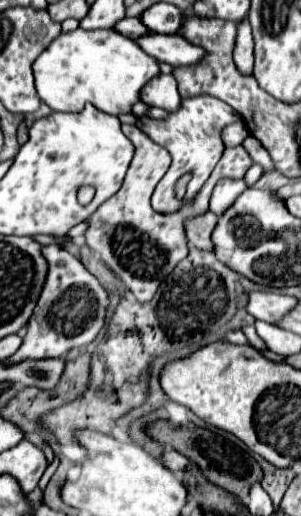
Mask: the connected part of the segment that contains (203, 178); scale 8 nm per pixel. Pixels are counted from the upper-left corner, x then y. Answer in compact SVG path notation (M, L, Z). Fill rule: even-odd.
M210 95L182 98L180 109L174 111L174 113L170 113L170 117L166 117L166 119L146 119L146 117L138 119L136 125L144 133L148 133L158 145L166 147L168 153L172 155L172 165L166 171L166 175L160 179L160 183L156 185L154 195L152 195L152 207L154 207L154 211L158 211L162 215L176 213L178 209L182 209L182 205L190 203L198 195L198 191L208 181L212 169L216 167L216 163L218 163L218 159L220 159L222 151L224 151L224 143L220 139L220 131L227 125L230 125L230 123L234 123L234 121L240 121L240 115L230 105L226 105L224 101L214 99ZM186 171L192 171L194 177L188 183L186 199L176 199L176 195L174 195L174 183Z

